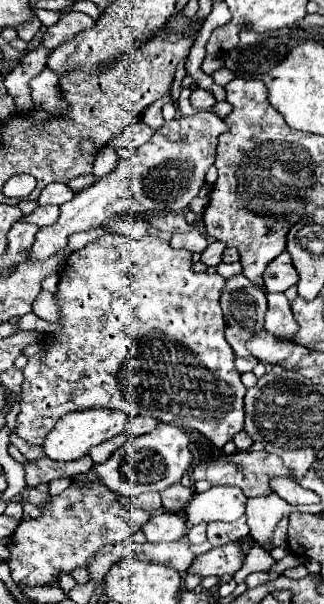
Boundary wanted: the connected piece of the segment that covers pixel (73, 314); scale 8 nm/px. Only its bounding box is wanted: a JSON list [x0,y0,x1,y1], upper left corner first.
[16,235,246,447]

